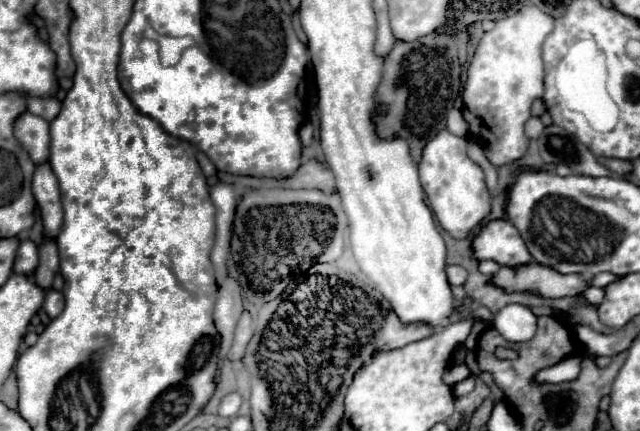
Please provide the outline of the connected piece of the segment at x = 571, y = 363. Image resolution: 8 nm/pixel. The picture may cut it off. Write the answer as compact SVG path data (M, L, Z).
M574 355L574 357L568 357L564 361L560 361L554 367L542 369L536 375L536 381L540 381L540 383L562 383L562 381L576 379L578 373L580 373L580 357Z

